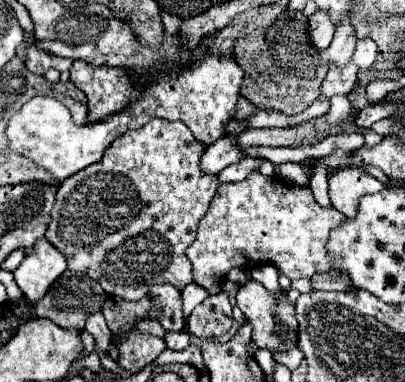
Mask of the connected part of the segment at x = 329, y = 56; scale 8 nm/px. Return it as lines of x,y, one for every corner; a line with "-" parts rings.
345,18
337,30
335,30
335,38
331,42
331,46
321,52
321,62
325,62
325,66
345,66
349,62
349,58
353,56
353,50
355,50
355,30
351,26
351,22

